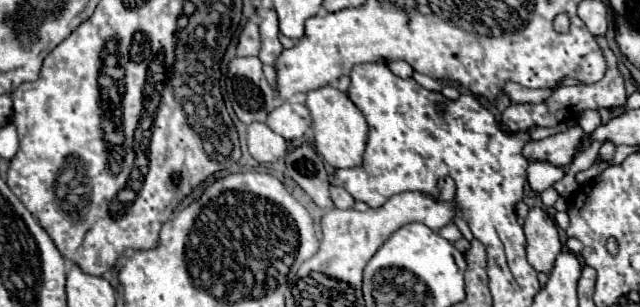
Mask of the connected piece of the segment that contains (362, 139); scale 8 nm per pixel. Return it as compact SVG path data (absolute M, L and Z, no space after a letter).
M322 87L308 93L306 107L312 113L314 123L314 143L318 153L326 159L326 163L334 169L354 169L362 165L364 147L368 139L368 123L364 115L350 103L348 95L334 87Z

